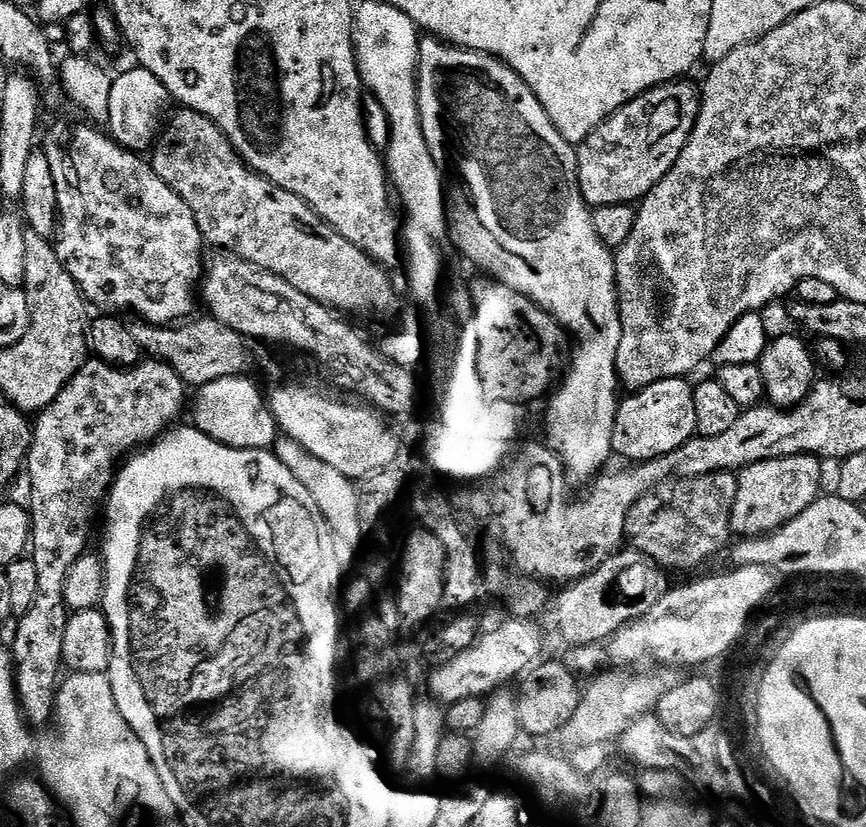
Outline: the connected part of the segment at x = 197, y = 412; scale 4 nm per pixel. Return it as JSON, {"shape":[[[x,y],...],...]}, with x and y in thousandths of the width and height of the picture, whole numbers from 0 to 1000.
{"shape":[[[263,455],[252,457],[227,470],[224,484],[223,514],[231,522],[263,537],[268,542],[315,541],[321,532],[322,513],[315,503],[308,480],[289,461],[288,456]]]}

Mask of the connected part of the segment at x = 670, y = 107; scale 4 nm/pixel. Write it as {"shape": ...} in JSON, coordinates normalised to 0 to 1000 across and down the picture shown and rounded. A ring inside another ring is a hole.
{"shape":[[[786,94],[746,109],[673,166],[667,179],[670,222],[680,248],[733,248],[774,210],[808,141],[811,111],[797,98]]]}

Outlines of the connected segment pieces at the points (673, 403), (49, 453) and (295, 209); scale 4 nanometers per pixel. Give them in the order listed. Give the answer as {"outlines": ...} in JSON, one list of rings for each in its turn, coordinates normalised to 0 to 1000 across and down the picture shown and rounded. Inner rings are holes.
{"outlines":[[[[774,455],[717,482],[711,515],[718,532],[736,547],[736,553],[767,551],[805,526],[808,505],[804,495],[804,472],[797,461],[789,455]]],[[[103,433],[98,435],[95,444],[92,444],[90,452],[85,452],[83,461],[72,472],[72,476],[67,476],[67,481],[62,481],[62,486],[58,486],[58,491],[53,491],[40,504],[39,519],[37,522],[37,542],[32,547],[30,557],[30,576],[32,571],[33,578],[37,579],[35,675],[39,680],[39,686],[44,688],[44,723],[39,723],[39,733],[35,733],[35,738],[30,738],[22,746],[23,756],[18,759],[18,770],[14,774],[14,784],[12,782],[12,792],[14,794],[16,816],[18,820],[18,840],[22,845],[24,857],[33,872],[59,872],[65,860],[65,838],[67,836],[67,828],[72,822],[69,808],[72,809],[72,799],[74,796],[72,771],[76,771],[76,752],[81,744],[81,736],[76,726],[76,699],[81,694],[81,689],[90,680],[90,675],[103,666],[102,652],[106,648],[106,632],[110,631],[111,623],[113,623],[114,619],[117,623],[118,615],[121,613],[125,596],[129,594],[129,582],[134,579],[136,562],[154,544],[161,543],[163,539],[170,539],[174,537],[177,532],[184,532],[186,527],[191,526],[191,524],[207,509],[203,507],[207,505],[208,497],[212,493],[212,473],[215,473],[215,466],[210,456],[202,450],[196,440],[191,439],[188,435],[166,433],[152,444],[140,444],[136,440],[125,439],[117,433]]],[[[209,129],[207,134],[197,137],[178,175],[173,197],[176,204],[217,245],[226,261],[231,282],[241,296],[249,295],[245,297],[274,305],[279,312],[330,336],[330,341],[355,358],[397,380],[448,377],[456,370],[457,348],[445,320],[431,314],[419,301],[378,271],[343,232],[309,218],[288,201],[283,190],[273,185],[271,177],[263,170],[262,162],[249,151],[253,149],[246,141],[225,131]]]]}

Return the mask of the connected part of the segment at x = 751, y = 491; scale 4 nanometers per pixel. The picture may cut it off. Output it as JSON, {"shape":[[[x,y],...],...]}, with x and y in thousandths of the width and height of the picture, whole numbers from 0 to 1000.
{"shape":[[[921,547],[911,551],[890,551],[858,567],[850,583],[846,644],[859,651],[886,646],[926,622],[926,617],[931,617],[948,599],[947,579],[952,576],[952,566],[947,556],[946,550]]]}

